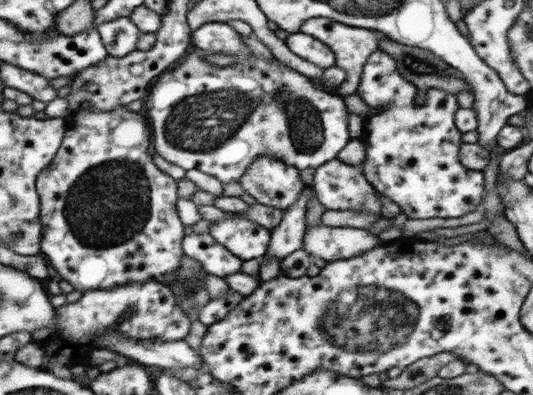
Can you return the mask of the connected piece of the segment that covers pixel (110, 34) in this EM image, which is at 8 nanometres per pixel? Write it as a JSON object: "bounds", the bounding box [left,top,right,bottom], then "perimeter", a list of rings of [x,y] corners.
{"bounds":[99,17,142,57],"perimeter":[[[129,17],[111,19],[101,24],[99,31],[102,43],[111,56],[121,57],[137,50],[137,41],[142,32]]]}

